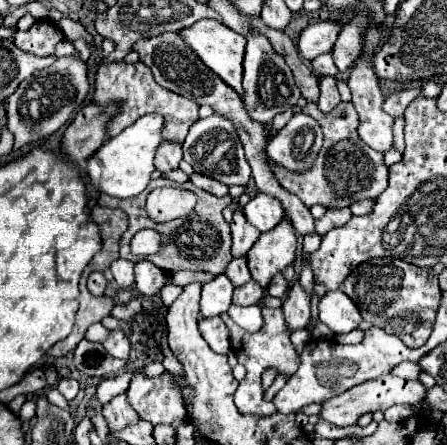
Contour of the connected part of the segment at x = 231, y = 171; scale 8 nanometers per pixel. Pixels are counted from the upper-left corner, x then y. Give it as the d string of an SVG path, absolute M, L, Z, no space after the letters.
M212 114L210 118L200 118L196 124L192 124L184 144L184 160L194 166L196 172L202 172L210 178L216 178L224 184L246 184L250 180L250 166L244 158L242 142L238 138L236 126L230 118L224 118L222 114Z

